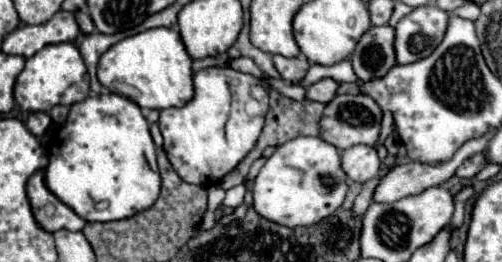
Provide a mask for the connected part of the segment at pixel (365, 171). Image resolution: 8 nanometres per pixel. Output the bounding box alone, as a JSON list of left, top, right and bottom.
[341,144,381,184]

